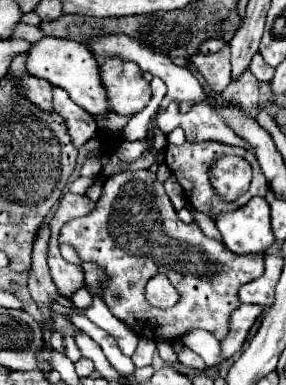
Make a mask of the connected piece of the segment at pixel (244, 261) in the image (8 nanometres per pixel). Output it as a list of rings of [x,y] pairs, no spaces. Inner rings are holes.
[[[149,169],[107,177],[95,211],[65,223],[59,243],[73,245],[81,261],[95,261],[107,269],[109,281],[101,293],[105,305],[139,337],[153,341],[173,341],[193,329],[205,329],[223,339],[229,315],[239,307],[239,287],[263,275],[265,255],[235,255],[223,243],[209,239],[195,221],[183,223]],[[155,273],[165,273],[179,291],[181,299],[173,309],[155,309],[145,299],[145,283]]]

